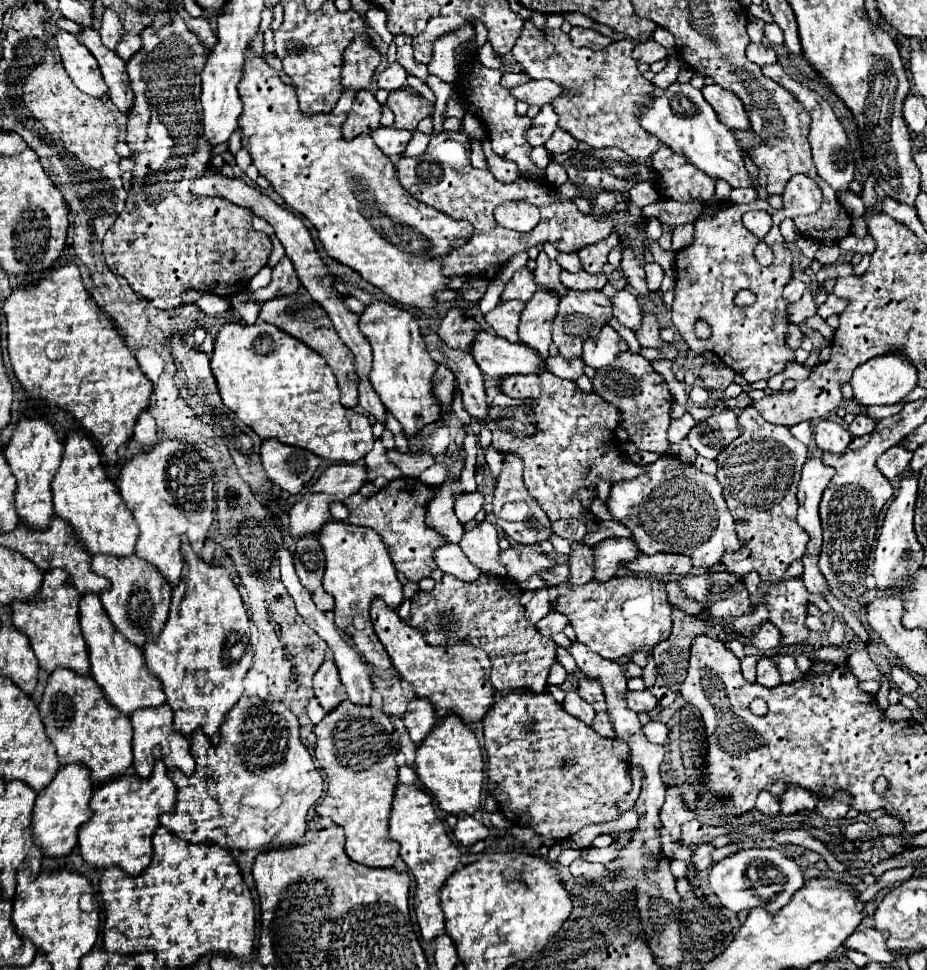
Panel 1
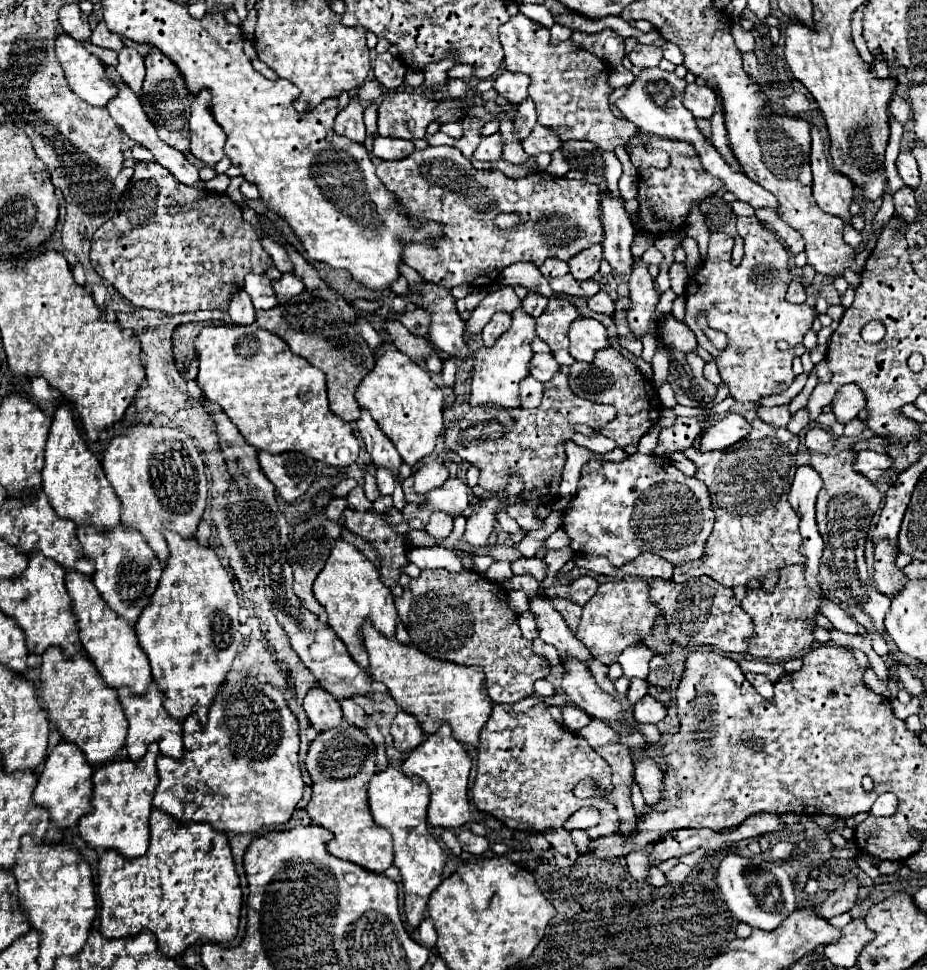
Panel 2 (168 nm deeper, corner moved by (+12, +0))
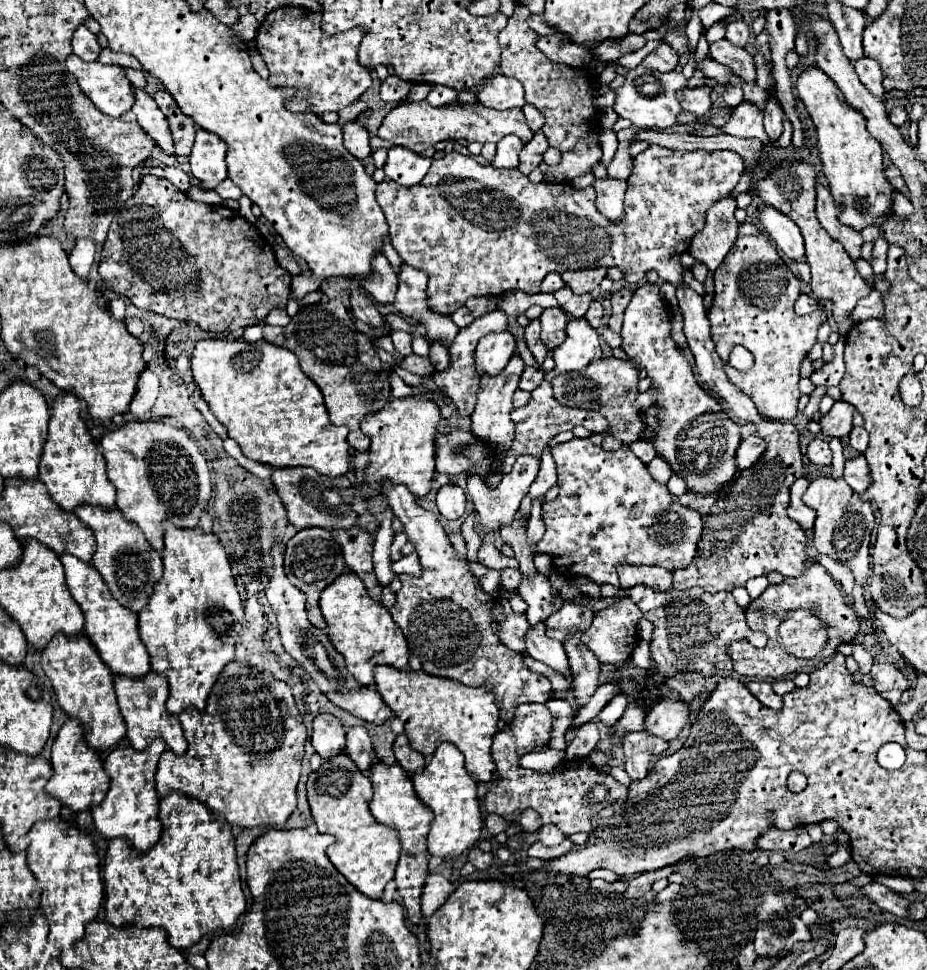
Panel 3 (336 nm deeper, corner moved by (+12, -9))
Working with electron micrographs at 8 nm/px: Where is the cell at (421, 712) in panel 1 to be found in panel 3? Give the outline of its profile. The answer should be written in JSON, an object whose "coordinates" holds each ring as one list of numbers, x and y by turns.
{"coordinates":[[400,734,400,736,396,738,396,742,394,742,394,754,396,754,398,764,400,764,408,774,420,772,420,770,426,766,426,758,424,758,422,754,418,754,416,750,410,748,406,734]]}

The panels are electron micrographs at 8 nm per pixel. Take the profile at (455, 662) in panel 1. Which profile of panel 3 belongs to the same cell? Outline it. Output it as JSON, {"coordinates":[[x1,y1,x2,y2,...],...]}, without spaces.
{"coordinates":[[392,666,376,668,376,688,392,712,404,722,408,742,416,752,432,756,438,742,452,742,464,754,466,770,478,782,498,780,492,760,492,738,502,724,496,700,486,688,470,688,426,672,400,672]]}

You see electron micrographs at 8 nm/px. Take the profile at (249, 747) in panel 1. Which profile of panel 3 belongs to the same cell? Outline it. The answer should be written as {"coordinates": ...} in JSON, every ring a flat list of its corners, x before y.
{"coordinates":[[230,662,230,664,226,664,222,674,218,676,216,684,214,684,214,688,212,688,212,692,210,692,210,696,206,700,206,708,202,712,198,712,196,708,186,708,180,714,180,722,182,722,182,728,184,728,184,734,186,734,186,740,188,740,188,750,182,756,176,756,176,754,172,754,168,750,162,752,160,762,158,762,158,770,156,770,156,790,158,790,158,794,162,798,172,794,172,792,184,792,190,798,202,800,210,808,212,814,224,816,232,826,242,826,242,828,254,828,254,826,264,826,264,824,282,826,288,820,288,816,296,808,296,786,298,786,298,778,300,778,300,764,302,764,302,758,304,758,306,728,304,728,302,716,298,712,298,706,294,702,292,690,290,690,290,686,286,682,282,682,282,680,278,680,274,676,266,676,260,670,252,670,252,666,248,666,248,664]]}

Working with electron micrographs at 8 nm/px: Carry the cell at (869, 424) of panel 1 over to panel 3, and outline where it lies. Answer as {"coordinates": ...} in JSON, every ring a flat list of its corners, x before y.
{"coordinates":[[854,426,852,428,852,432,850,432,850,446,854,450,858,450,860,454,866,452,866,448,868,448,868,432,866,432,866,428,862,428,862,426]]}

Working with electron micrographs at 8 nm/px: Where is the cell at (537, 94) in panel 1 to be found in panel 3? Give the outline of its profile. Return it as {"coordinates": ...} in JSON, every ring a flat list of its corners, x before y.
{"coordinates":[[496,74,486,84,482,84,476,92,476,98,480,104,484,104,488,108,496,108,496,110,522,108,526,104,522,84,514,78,502,76,502,74]]}

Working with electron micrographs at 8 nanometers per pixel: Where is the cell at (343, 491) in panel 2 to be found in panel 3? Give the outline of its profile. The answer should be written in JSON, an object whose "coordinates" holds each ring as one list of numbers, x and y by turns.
{"coordinates":[[304,528,294,538,290,538,286,542,284,572,290,578,290,582,300,592,304,592,304,596,306,596,306,612,308,612,310,624,314,624,316,628,324,630,326,628,326,620,324,620,324,616,320,612,318,598,320,598,320,594,322,594,322,590,326,586,330,586,340,574,346,572,346,564,344,564,344,556,342,556,340,544,332,536,332,532,324,530,324,528]]}

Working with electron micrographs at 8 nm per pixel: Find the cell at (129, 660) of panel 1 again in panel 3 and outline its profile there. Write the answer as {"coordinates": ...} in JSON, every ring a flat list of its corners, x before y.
{"coordinates":[[60,556,60,562,64,564,64,570,66,570,68,590,84,612,84,618,86,618,84,630,90,636,92,644,98,648,104,664,108,664,108,668,114,674,122,674,128,678,142,678,146,672,150,672,150,658,138,634,136,612,130,612,128,608,118,606,106,582,102,580,102,576,92,564,82,564,82,560,78,560,76,556]]}

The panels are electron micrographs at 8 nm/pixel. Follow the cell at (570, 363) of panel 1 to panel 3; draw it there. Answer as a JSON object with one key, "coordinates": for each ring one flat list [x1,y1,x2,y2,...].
{"coordinates":[[526,366,526,370,522,372,522,380,518,384,520,390,526,390,526,392,532,392,534,388,540,386,540,382,544,380,544,372,540,368,532,368,532,366]]}

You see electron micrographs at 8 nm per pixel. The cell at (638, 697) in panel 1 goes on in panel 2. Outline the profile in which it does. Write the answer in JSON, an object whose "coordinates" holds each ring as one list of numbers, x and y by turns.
{"coordinates":[[644,695,636,705,634,705,634,715,638,723,658,723,666,717,666,707,656,701,650,695]]}

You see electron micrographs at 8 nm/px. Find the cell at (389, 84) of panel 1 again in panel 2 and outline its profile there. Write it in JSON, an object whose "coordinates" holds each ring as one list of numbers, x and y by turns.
{"coordinates":[[378,79,366,81,358,91,358,97,364,101,378,101,382,95,384,95,384,89,382,89,382,83]]}

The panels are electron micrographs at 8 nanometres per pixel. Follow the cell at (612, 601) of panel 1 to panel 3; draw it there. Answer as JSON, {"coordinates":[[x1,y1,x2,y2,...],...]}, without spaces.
{"coordinates":[[622,598,616,600,612,606,608,606,606,610,598,612,592,620,592,626,582,634,582,642,594,652,594,656,604,662,604,664,614,664,620,666,634,650,636,642,638,642,638,632,636,632,636,624,642,618,642,612,638,610,638,606,630,600,630,598]]}

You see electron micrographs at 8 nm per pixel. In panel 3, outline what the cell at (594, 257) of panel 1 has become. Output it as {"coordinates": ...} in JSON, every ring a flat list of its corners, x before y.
{"coordinates":[[606,268,596,270,578,270,578,272,564,272,562,280,572,288,574,294,592,292,600,282,606,278]]}

